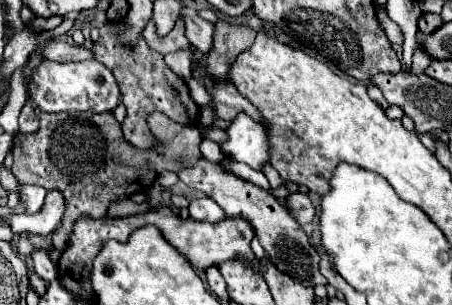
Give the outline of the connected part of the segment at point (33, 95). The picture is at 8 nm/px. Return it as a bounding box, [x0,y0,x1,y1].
[29,60,119,112]

